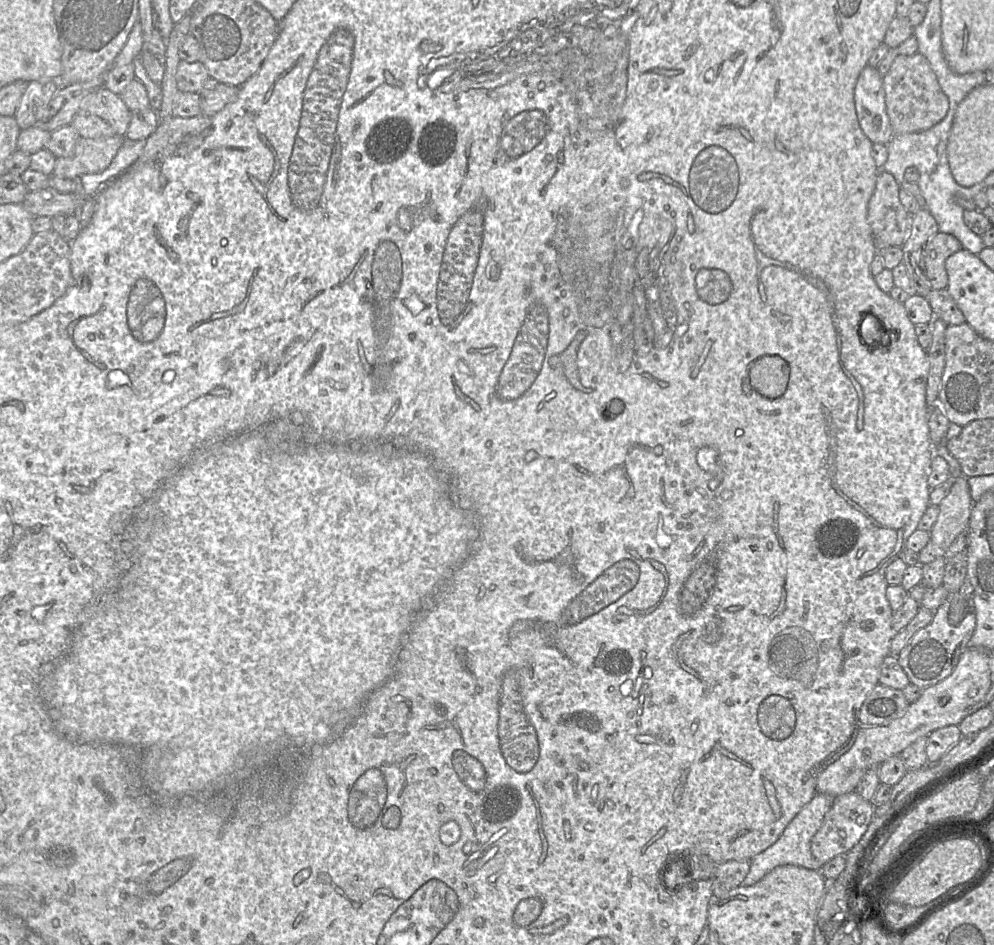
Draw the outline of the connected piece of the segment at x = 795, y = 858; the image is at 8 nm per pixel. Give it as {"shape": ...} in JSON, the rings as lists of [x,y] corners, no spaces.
{"shape":[[[816,793],[812,800],[807,803],[786,826],[776,842],[751,859],[749,872],[740,885],[752,886],[778,866],[792,865],[821,871],[823,865],[821,865],[812,855],[811,840],[822,826],[824,817],[830,809],[834,798],[835,797]]]}

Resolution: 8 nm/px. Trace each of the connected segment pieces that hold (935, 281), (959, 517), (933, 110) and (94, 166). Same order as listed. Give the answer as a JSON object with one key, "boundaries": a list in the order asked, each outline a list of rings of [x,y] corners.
{"boundaries":[[[[938,232],[926,243],[922,251],[922,270],[932,290],[947,288],[945,261],[961,249],[963,247],[960,241],[947,233]]],[[[961,475],[939,505],[938,518],[930,531],[930,540],[945,552],[963,532],[968,532],[973,500],[968,479]]],[[[917,52],[913,55],[897,55],[889,71],[883,76],[887,114],[895,134],[916,133],[930,129],[939,123],[949,110],[949,99],[943,92],[937,76],[927,58]]],[[[124,136],[98,139],[80,137],[73,155],[56,158],[50,177],[78,180],[84,174],[102,172],[110,165],[123,141]]]]}

